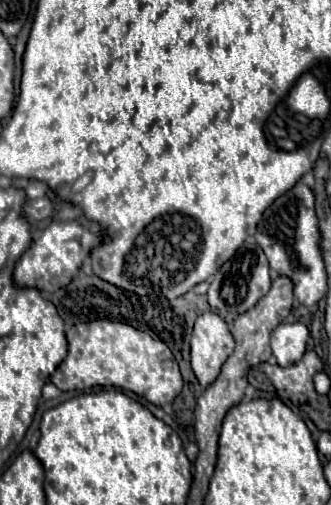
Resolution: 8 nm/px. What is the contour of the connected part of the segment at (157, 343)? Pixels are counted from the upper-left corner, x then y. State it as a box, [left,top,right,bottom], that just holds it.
[51,319,183,407]

